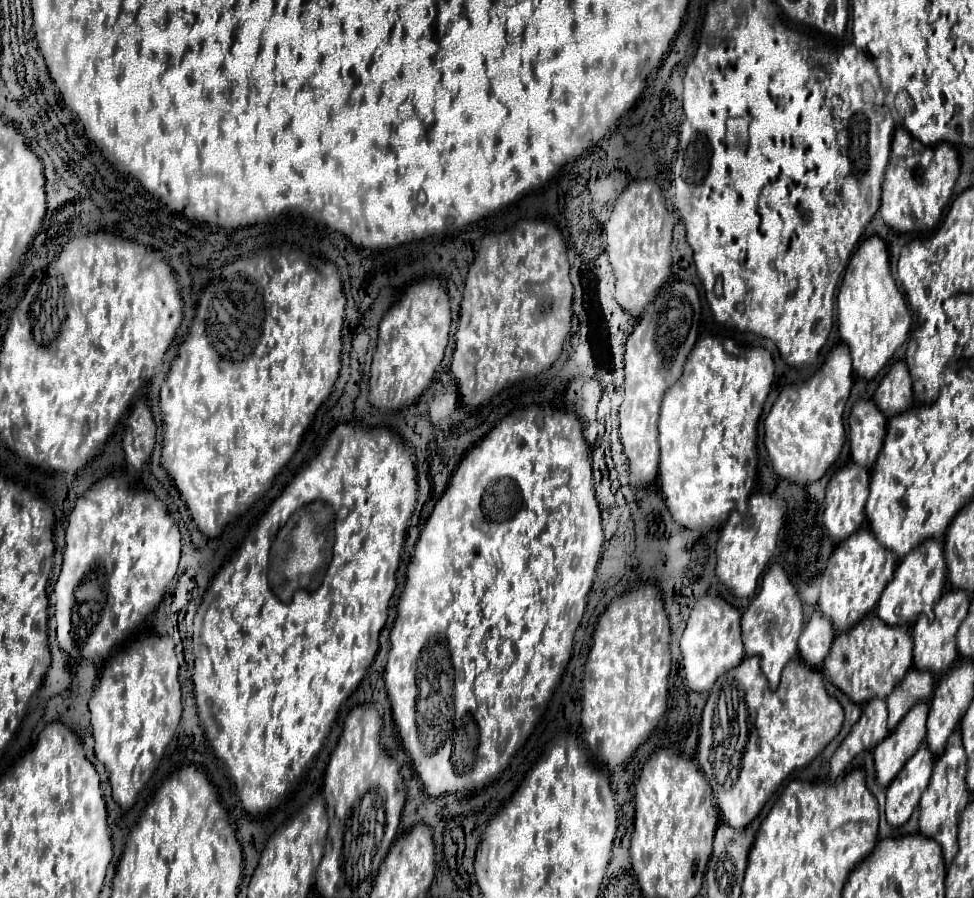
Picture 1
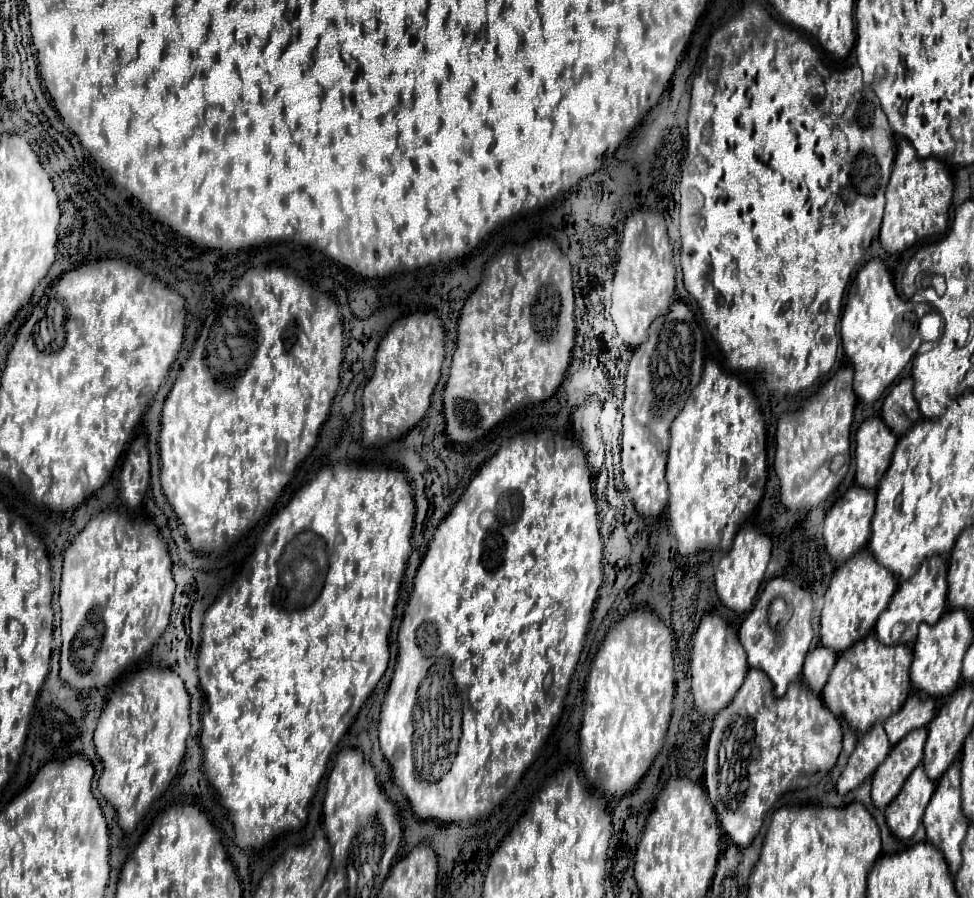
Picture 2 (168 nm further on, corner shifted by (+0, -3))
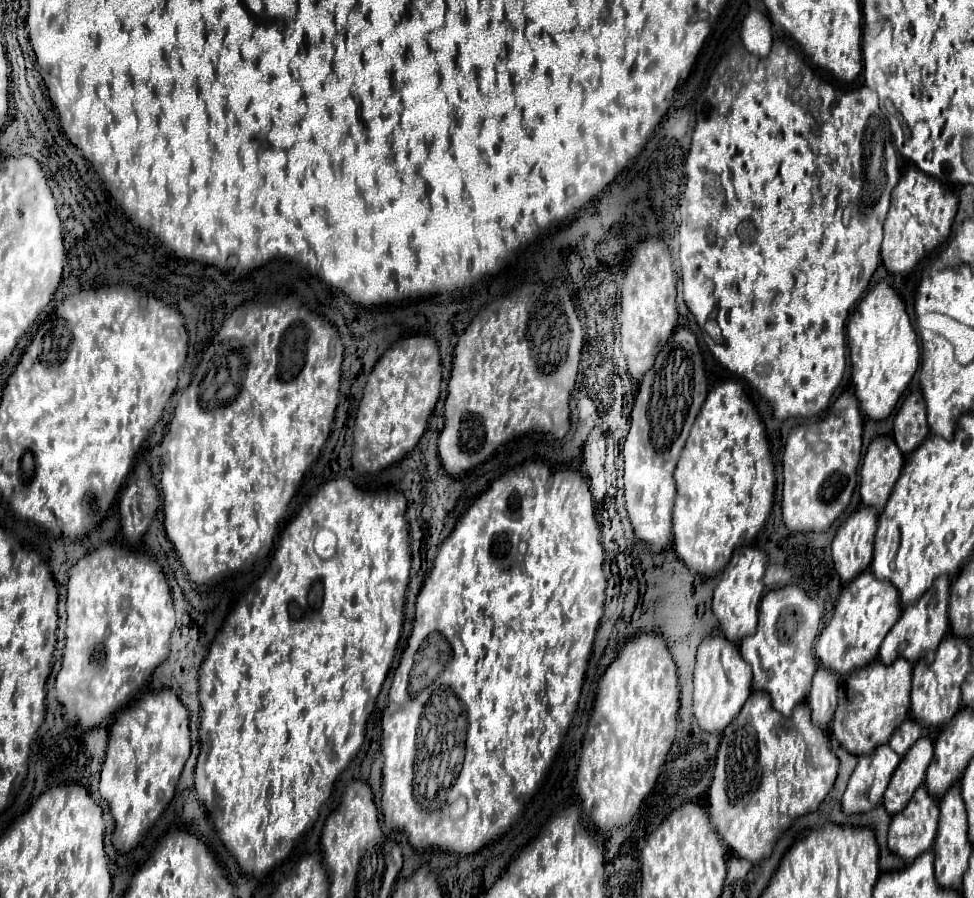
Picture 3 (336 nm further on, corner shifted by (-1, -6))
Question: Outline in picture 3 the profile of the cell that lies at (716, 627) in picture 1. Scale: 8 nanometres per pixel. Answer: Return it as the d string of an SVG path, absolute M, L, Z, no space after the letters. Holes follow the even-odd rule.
M722 635L706 637L696 653L694 669L694 717L704 731L722 733L724 727L738 715L752 691L750 665L742 661L738 647Z

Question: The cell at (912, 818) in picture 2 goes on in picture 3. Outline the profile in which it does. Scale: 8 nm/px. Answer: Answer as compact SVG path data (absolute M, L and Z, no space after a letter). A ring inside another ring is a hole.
M922 783L914 791L906 809L892 817L888 831L890 851L906 861L914 861L914 857L928 851L934 843L938 815L938 803Z

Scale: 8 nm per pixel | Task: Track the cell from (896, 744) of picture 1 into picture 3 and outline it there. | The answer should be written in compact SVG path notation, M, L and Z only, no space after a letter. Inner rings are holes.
M922 735L902 757L902 765L894 771L890 779L890 789L886 789L886 797L882 801L884 809L890 815L900 813L910 801L916 787L924 781L926 767L932 759L932 741L928 735Z

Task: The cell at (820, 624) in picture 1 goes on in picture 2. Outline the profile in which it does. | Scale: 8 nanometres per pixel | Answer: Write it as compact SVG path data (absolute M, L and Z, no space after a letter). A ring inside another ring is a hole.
M817 646L807 654L803 666L803 682L809 686L811 692L821 694L835 662L837 662L837 654L833 654L833 650L825 650L825 646Z

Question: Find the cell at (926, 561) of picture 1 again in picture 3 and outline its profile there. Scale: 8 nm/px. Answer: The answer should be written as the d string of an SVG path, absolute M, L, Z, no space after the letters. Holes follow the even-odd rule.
M938 577L934 581L934 589L926 593L926 597L920 597L910 609L902 609L902 617L890 629L890 635L884 637L882 649L880 649L880 661L892 663L898 657L904 657L910 663L916 663L920 657L926 657L928 661L934 655L934 649L942 641L942 637L948 631L948 591L950 591L950 577Z

